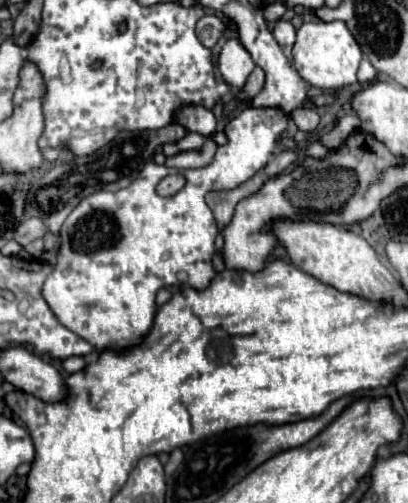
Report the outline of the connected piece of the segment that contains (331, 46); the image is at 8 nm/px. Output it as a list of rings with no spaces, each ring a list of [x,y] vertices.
[[[303,22],[297,30],[293,46],[293,64],[297,72],[315,88],[335,90],[357,84],[357,68],[361,62],[361,48],[343,22]]]

